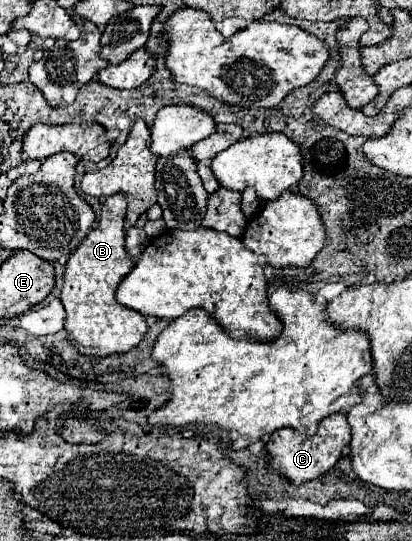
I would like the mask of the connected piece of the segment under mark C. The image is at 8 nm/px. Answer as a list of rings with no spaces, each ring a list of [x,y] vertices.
[[[332,414],[320,422],[318,432],[314,436],[304,436],[304,434],[298,434],[296,430],[288,430],[288,428],[274,432],[270,442],[266,444],[266,450],[272,456],[272,464],[270,464],[272,470],[280,472],[294,484],[302,484],[306,480],[314,480],[314,478],[322,476],[324,472],[328,472],[338,462],[344,446],[348,446],[348,444],[350,444],[350,424],[348,424],[346,416]]]

